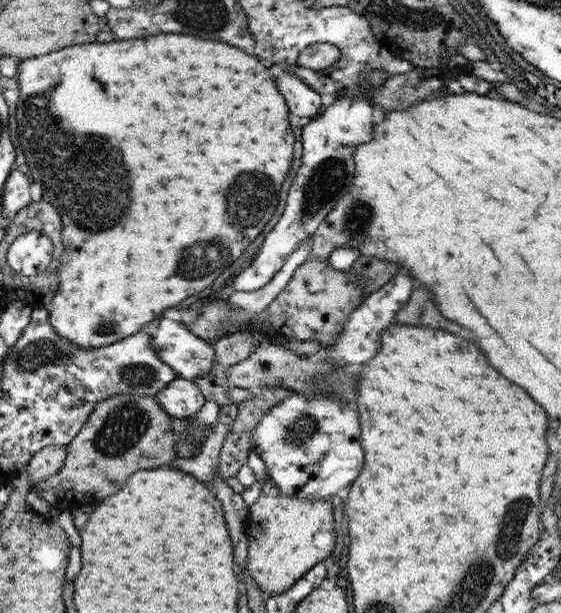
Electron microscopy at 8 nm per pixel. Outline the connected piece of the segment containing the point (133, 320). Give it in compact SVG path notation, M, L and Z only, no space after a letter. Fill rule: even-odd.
M159 33L146 36L144 39L83 43L38 57L17 60L20 96L16 106L16 119L21 148L26 153L28 165L32 157L32 179L44 187L43 198L52 201L52 205L63 217L64 251L57 270L60 283L56 296L50 299L48 309L52 328L58 336L71 341L74 345L90 349L112 345L135 335L140 331L140 325L157 319L164 309L176 307L180 301L212 286L212 281L244 253L246 247L260 235L269 217L274 215L282 183L286 181L286 175L292 165L294 135L288 121L286 101L274 83L272 71L248 53L226 43L208 41L192 35ZM30 111L36 113L34 119L30 119ZM28 141L36 141L38 145L28 147Z

